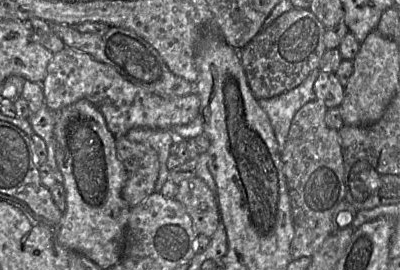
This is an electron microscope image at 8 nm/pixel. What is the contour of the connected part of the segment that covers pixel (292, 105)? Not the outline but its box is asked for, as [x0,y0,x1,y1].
[258,69,320,158]

